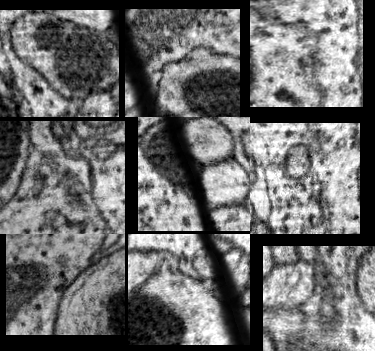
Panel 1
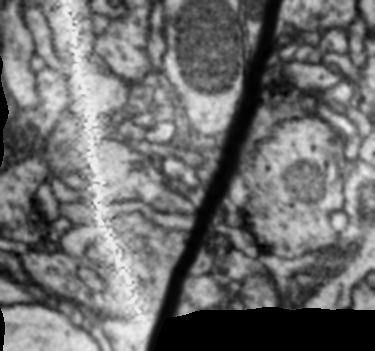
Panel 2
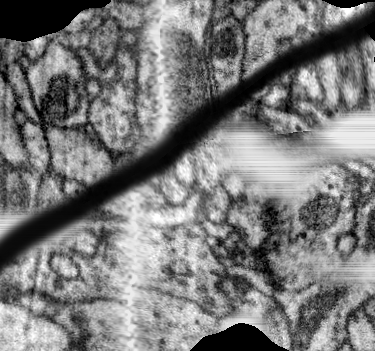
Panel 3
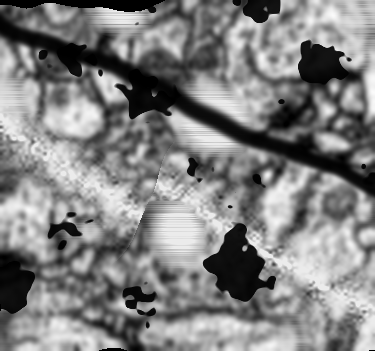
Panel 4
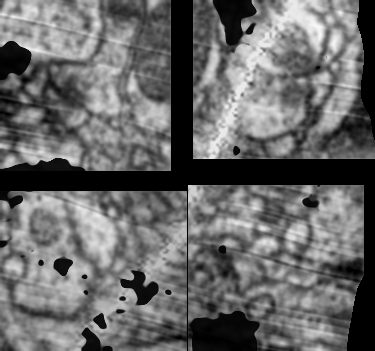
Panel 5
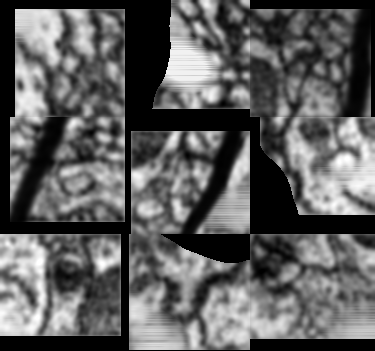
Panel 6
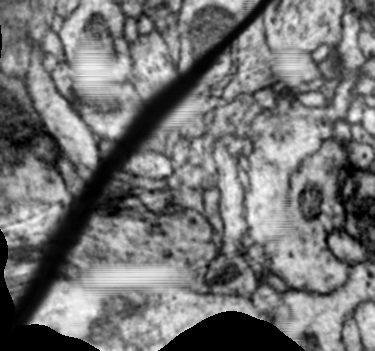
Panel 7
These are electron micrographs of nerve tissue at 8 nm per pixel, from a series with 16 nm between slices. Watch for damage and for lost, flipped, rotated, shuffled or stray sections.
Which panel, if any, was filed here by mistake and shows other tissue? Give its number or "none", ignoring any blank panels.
1

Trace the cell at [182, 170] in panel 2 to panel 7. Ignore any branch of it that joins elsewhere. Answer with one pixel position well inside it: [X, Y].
[144, 164]

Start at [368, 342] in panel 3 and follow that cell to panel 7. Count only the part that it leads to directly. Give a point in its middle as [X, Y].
[369, 319]

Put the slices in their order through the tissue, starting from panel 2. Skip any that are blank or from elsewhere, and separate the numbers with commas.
2, 3, 4, 5, 6, 7

